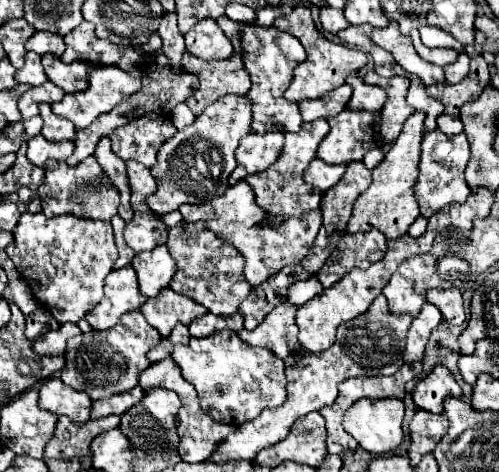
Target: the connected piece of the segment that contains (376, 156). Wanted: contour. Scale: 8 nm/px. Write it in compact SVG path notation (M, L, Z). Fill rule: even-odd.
M371 148L367 154L365 154L365 158L363 158L363 164L371 170L371 168L375 168L375 164L379 164L381 160L383 160L383 150L381 148Z

